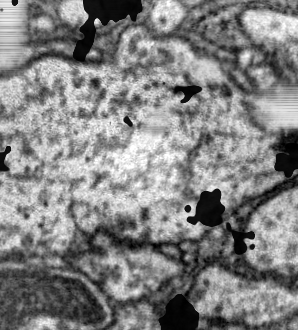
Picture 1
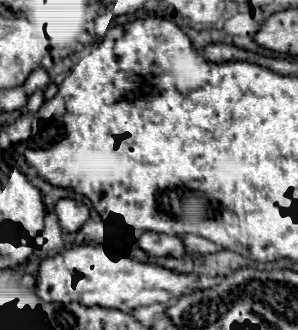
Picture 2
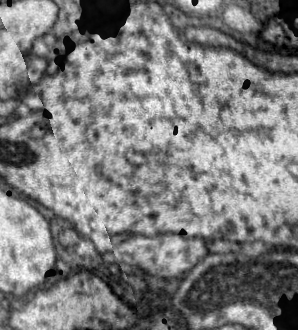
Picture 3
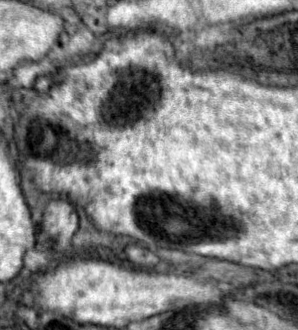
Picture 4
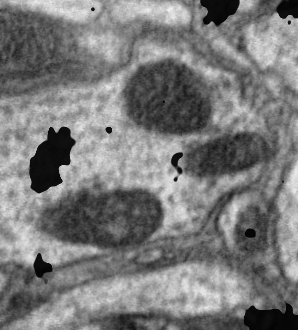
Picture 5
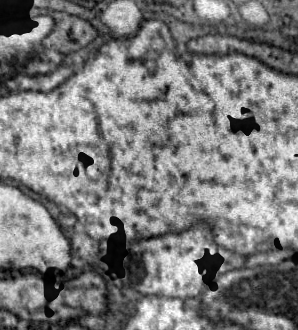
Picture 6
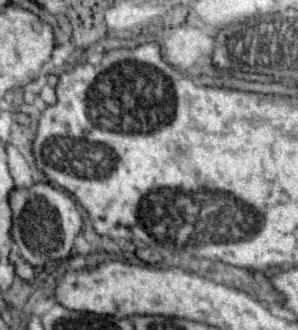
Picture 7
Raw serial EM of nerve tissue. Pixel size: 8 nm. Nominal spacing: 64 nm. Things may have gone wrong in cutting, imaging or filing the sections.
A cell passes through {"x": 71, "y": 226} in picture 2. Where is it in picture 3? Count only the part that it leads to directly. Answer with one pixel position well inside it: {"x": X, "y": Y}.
{"x": 67, "y": 237}

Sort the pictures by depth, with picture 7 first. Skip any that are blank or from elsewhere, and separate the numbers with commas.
7, 5, 4, 2, 3, 1, 6

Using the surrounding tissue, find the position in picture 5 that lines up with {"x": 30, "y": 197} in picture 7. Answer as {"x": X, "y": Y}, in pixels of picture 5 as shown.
{"x": 267, "y": 197}

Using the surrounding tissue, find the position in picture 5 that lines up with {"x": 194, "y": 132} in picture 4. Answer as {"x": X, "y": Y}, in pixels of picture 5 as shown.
{"x": 93, "y": 140}

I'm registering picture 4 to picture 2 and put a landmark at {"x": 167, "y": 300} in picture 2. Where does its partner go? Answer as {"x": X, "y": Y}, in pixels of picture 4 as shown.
{"x": 152, "y": 315}

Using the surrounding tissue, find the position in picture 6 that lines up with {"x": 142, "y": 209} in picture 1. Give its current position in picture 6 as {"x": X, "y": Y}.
{"x": 149, "y": 210}

